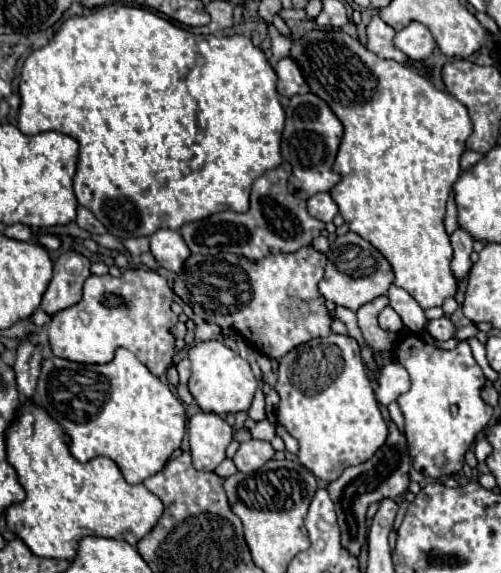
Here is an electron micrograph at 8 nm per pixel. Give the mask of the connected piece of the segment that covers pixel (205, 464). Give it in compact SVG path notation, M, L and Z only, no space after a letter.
M205 411L195 413L189 419L189 445L195 469L213 471L225 459L231 437L233 429L221 415Z

